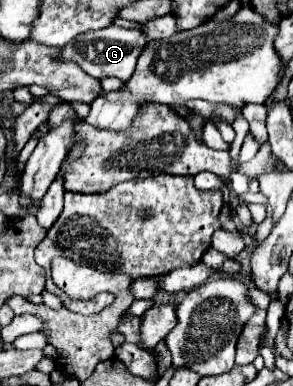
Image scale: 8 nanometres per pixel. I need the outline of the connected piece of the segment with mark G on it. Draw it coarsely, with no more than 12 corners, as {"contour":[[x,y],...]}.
{"contour":[[122,26],[90,30],[60,48],[96,78],[134,72],[146,34]]}

